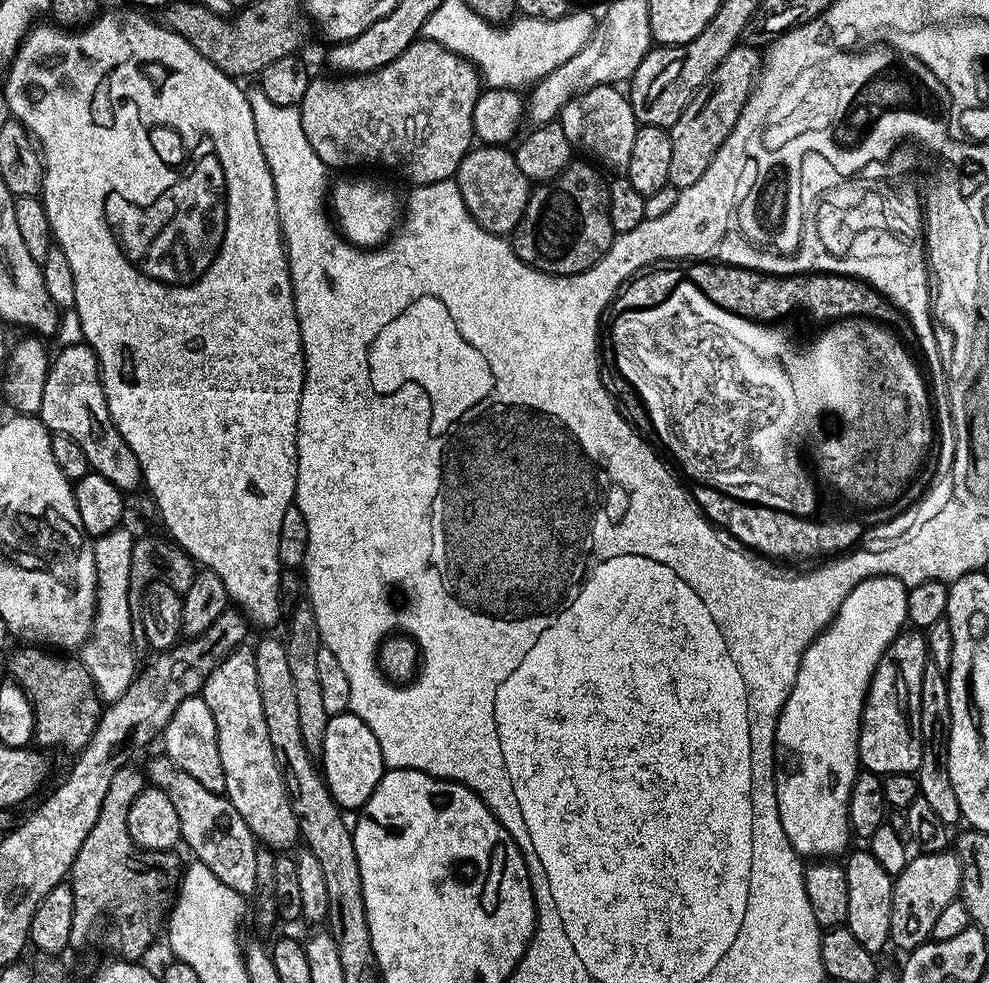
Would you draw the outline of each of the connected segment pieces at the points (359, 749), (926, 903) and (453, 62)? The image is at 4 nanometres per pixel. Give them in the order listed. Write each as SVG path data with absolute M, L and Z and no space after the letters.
M350 710L328 718L322 755L322 775L330 794L341 809L363 809L385 771L386 765L382 750L378 746L378 738L374 738L370 726L366 726L362 718L358 718Z
M955 851L924 852L916 855L909 859L908 865L892 882L888 939L893 949L901 948L901 953L904 954L911 952L919 944L929 943L938 913L945 906L950 906L950 902L960 894L960 860Z
M417 38L412 45L404 51L394 62L382 66L376 72L365 72L363 74L352 74L344 78L332 78L336 80L319 80L313 78L310 86L306 90L306 98L298 105L300 117L302 118L302 130L306 130L306 142L314 146L314 154L329 169L335 168L356 168L359 164L377 164L380 168L389 168L392 172L397 172L400 176L405 176L409 180L409 185L419 186L422 184L443 184L451 181L456 175L458 166L462 158L474 144L472 131L474 130L474 106L478 102L482 91L482 77L476 70L475 64L460 56L457 52L452 52L446 46L427 38Z

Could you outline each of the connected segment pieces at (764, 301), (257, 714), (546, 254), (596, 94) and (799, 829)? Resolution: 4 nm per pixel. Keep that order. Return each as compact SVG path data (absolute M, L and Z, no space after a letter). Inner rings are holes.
M688 262L683 267L690 270L690 276L716 302L738 310L738 314L750 314L752 320L766 320L766 326L778 326L783 316L790 315L795 308L805 308L810 315L817 316L823 322L839 321L836 312L852 312L856 317L856 308L860 308L860 317L879 318L887 313L886 307L874 298L874 290L866 290L866 286L850 276L837 276L827 272L769 276L754 269L735 268L734 265L719 262Z
M248 646L236 648L234 654L230 654L230 658L223 660L206 678L202 695L214 716L218 758L224 775L223 795L228 797L234 810L242 814L242 822L250 826L252 835L261 845L273 850L295 849L300 840L300 827L274 758L274 746L270 746L266 714L262 714L262 694L258 694L253 649Z
M573 162L550 181L540 182L531 189L528 205L518 222L515 232L511 233L510 243L516 257L523 264L548 272L551 276L573 276L592 268L610 250L614 233L610 226L609 181L599 172L597 165Z
M604 85L581 93L565 106L558 117L558 122L565 131L573 149L598 156L599 163L604 162L608 167L620 174L627 171L630 164L631 147L639 128L632 104L627 95L613 85Z
M875 576L862 581L850 590L850 594L846 594L828 627L817 634L800 655L794 684L776 718L774 749L778 818L782 822L782 830L786 830L792 851L801 857L836 858L840 851L843 853L849 847L848 799L858 771L856 742L860 737L864 697L868 694L868 683L872 681L880 655L905 627L907 597L908 588L898 578Z

